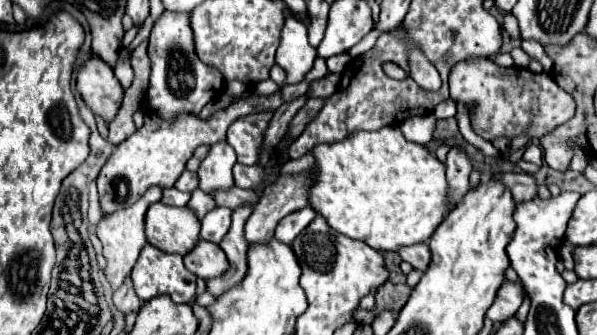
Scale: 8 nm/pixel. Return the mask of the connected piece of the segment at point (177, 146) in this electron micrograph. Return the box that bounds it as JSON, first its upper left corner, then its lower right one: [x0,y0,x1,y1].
[97,91,285,215]

